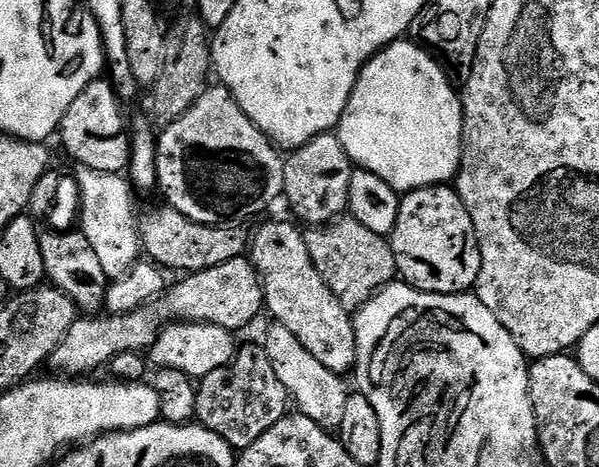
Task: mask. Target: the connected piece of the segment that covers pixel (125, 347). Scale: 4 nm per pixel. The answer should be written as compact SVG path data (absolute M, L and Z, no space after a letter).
M248 256L230 259L227 263L219 263L219 267L207 267L207 271L190 273L180 278L178 285L170 284L165 292L148 305L140 305L130 313L115 313L112 315L81 315L77 322L63 335L63 343L55 347L47 365L54 374L68 375L77 379L82 375L93 375L96 369L104 370L115 355L124 353L145 353L152 350L153 344L161 334L162 328L170 323L192 323L194 325L214 325L230 331L245 329L265 309L265 288L261 286L261 277Z

